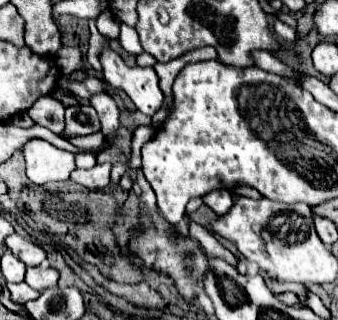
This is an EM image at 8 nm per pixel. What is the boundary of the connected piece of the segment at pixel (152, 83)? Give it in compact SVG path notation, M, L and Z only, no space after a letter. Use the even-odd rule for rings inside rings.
M104 48L100 52L100 64L106 82L110 82L110 86L116 90L122 88L142 114L154 116L160 110L164 102L164 94L158 86L158 76L154 68L150 66L128 68L120 58L120 54L114 52L112 48Z

